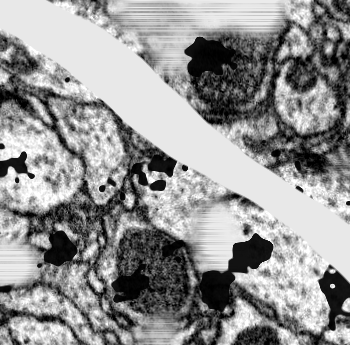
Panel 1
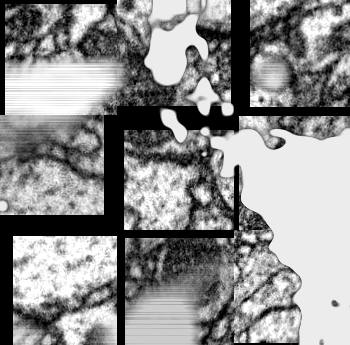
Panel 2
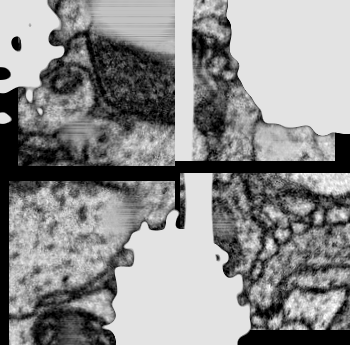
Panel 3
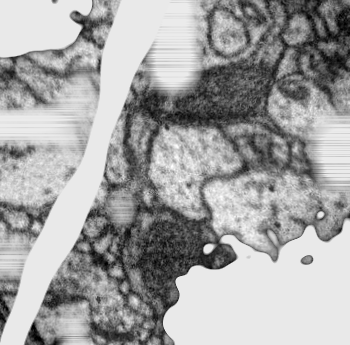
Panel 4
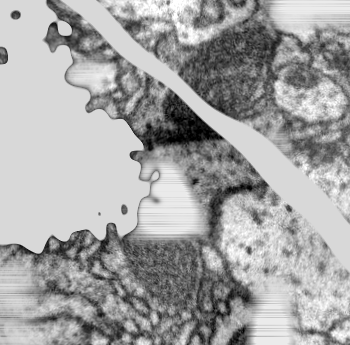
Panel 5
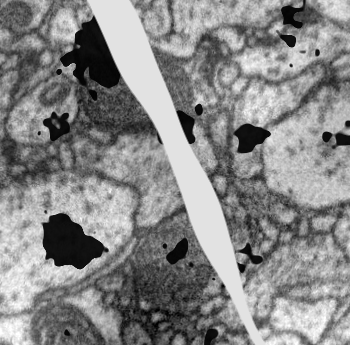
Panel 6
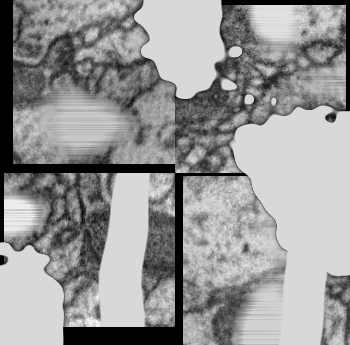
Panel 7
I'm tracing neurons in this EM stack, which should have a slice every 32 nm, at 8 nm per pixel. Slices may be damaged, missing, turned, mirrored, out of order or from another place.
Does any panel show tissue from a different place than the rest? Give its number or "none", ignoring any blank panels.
none

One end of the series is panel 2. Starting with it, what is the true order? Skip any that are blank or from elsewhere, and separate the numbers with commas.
2, 1, 5, 3, 6, 4, 7

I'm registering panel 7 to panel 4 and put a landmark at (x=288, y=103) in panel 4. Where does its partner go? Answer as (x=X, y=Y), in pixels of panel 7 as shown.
(x=64, y=251)

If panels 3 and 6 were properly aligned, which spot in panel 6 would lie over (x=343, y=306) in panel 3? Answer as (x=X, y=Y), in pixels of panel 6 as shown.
(x=333, y=319)

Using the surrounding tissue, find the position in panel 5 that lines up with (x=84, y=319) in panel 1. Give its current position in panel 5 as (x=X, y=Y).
(x=99, y=309)

